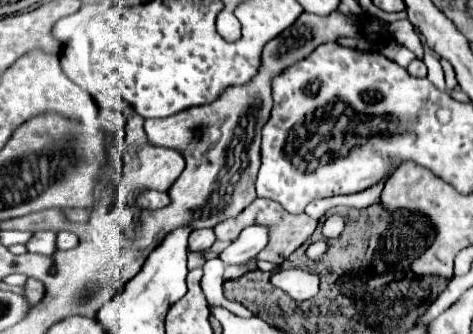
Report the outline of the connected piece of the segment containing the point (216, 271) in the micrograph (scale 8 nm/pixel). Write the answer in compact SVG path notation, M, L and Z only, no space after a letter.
M209 259L203 265L203 277L201 277L201 289L205 293L205 299L209 305L221 305L235 315L241 317L251 317L251 313L240 303L229 301L223 294L223 271L225 265L219 259Z

